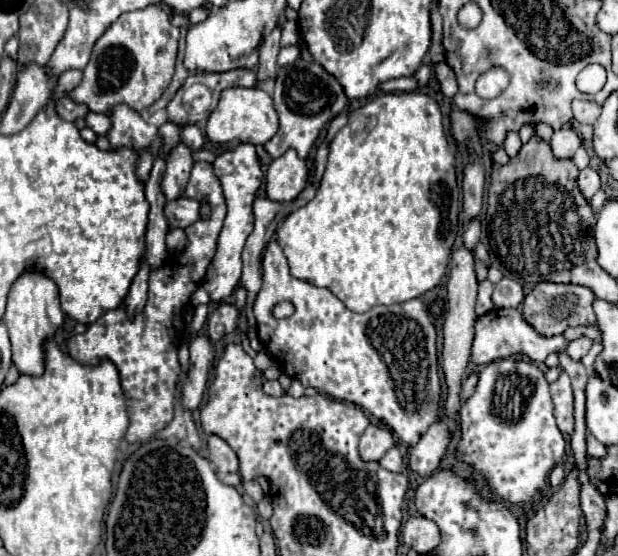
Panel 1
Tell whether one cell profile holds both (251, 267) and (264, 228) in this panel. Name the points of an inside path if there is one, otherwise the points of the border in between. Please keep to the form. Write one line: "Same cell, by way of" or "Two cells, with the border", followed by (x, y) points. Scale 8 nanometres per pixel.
Same cell, by way of (257, 247)

